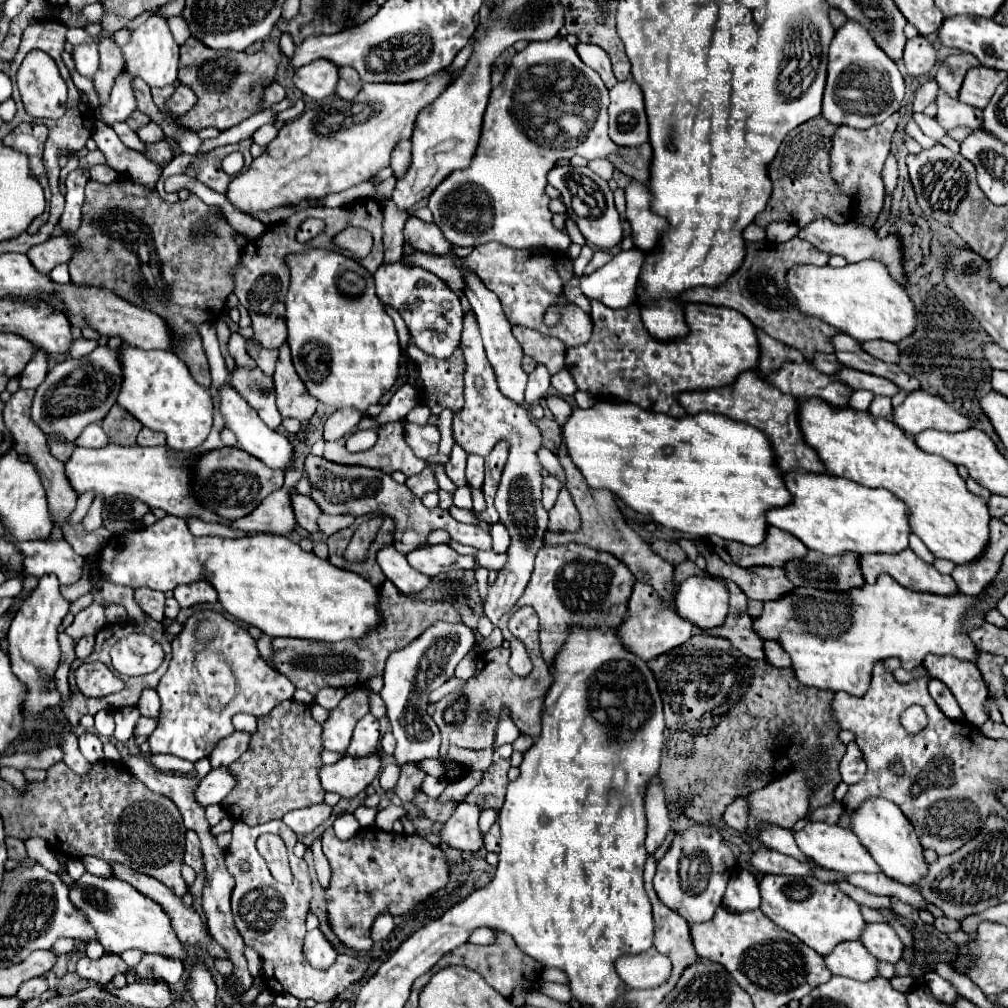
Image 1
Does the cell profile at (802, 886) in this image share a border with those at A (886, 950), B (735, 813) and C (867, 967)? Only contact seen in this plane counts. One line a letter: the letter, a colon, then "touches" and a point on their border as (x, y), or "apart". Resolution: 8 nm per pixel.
A: touches (863, 931)
B: apart
C: touches (840, 943)

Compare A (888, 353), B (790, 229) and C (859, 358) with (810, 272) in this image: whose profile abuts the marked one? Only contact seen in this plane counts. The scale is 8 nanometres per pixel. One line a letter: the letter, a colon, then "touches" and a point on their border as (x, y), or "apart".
A: touches (880, 340)
B: apart
C: touches (852, 337)

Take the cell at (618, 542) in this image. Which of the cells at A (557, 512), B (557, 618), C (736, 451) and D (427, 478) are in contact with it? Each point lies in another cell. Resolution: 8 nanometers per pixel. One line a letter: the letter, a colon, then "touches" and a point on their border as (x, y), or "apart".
A: touches (576, 508)
B: touches (607, 552)
C: touches (584, 476)
D: apart

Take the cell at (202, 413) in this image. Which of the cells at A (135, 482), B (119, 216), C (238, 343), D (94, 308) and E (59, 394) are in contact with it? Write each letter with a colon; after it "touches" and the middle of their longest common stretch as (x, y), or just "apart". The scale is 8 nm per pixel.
A: touches (208, 433)
B: touches (188, 368)
C: apart
D: touches (144, 349)
E: touches (121, 374)

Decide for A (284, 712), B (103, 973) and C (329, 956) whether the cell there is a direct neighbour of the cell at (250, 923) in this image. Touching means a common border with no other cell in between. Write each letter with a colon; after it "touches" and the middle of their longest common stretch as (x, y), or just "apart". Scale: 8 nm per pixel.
A: touches (257, 824)
B: apart
C: touches (308, 959)

